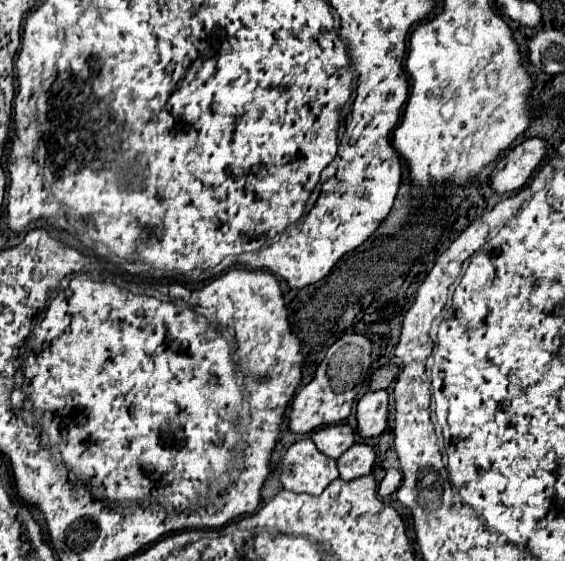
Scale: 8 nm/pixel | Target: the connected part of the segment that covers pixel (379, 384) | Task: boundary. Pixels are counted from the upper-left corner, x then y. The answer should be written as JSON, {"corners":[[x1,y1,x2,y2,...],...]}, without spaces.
{"corners":[[388,364,388,366,380,366,378,370,374,370,372,374,372,380,370,380,370,390,382,390,382,388,388,388,394,378,398,376,398,366,396,364]]}

